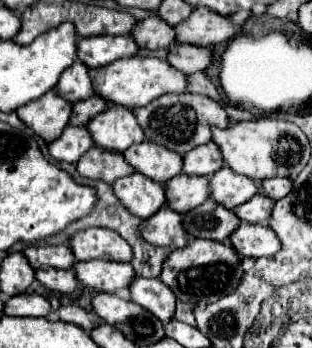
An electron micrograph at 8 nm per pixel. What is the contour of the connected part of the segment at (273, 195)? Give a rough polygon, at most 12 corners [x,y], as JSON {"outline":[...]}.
{"outline":[[288,178],[260,182],[260,194],[280,200],[292,188]]}

